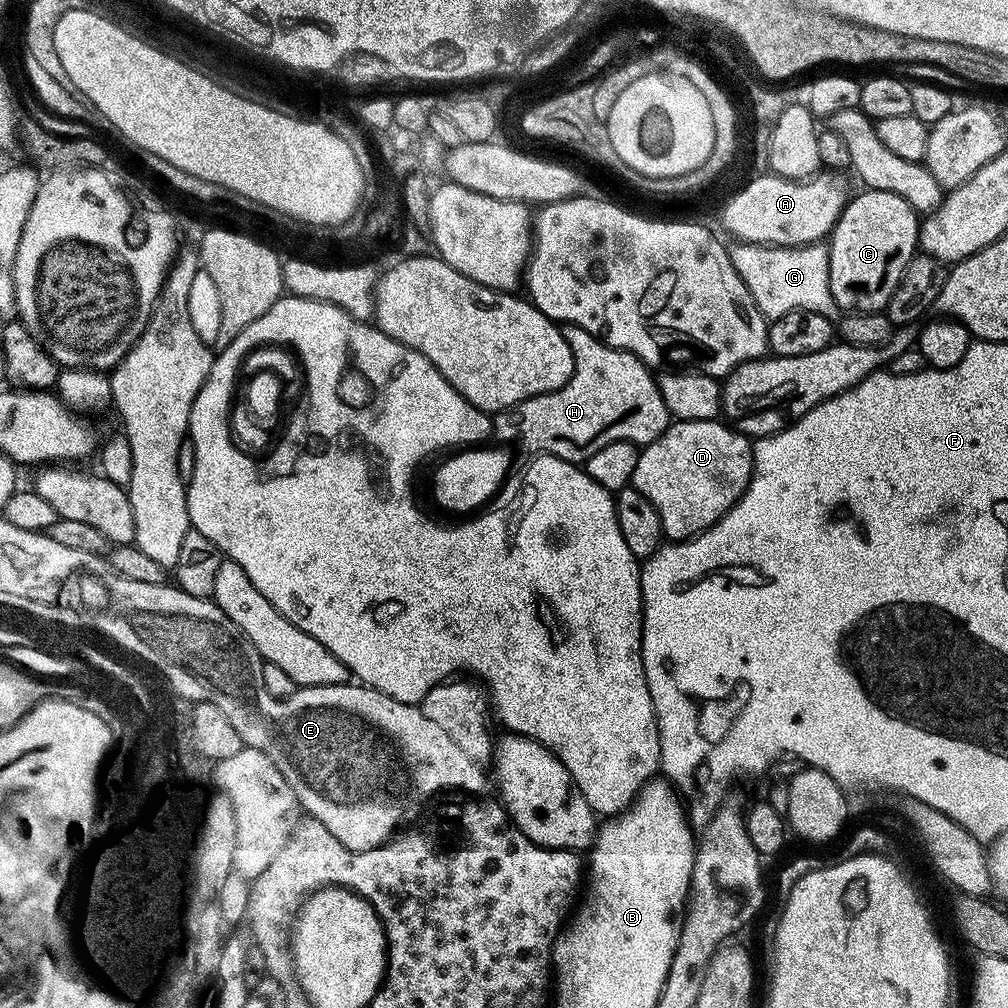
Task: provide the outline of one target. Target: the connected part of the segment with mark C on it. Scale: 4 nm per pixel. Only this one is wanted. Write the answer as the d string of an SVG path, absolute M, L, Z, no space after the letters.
M864 188L849 199L830 233L828 249L830 294L841 313L887 309L890 294L894 294L906 266L917 255L921 223L910 202L890 190Z

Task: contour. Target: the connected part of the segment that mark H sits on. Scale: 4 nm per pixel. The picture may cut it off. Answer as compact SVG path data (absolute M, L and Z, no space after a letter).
M573 324L563 325L562 331L574 354L574 374L557 392L532 396L511 410L495 413L492 416L492 436L500 440L521 440L529 448L529 453L557 456L573 462L589 460L595 452L602 450L602 446L610 446L610 442L615 440L628 440L637 446L656 441L668 429L670 415L659 392L657 377L648 373L651 372L649 365L633 352L612 348Z

